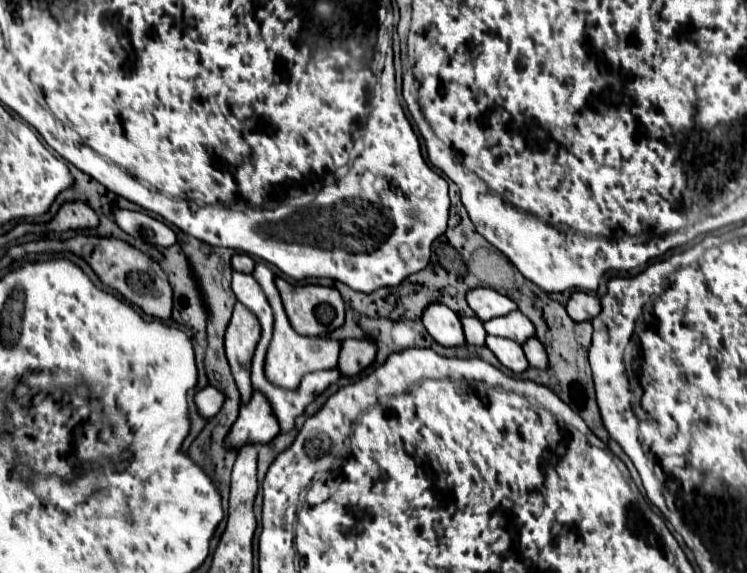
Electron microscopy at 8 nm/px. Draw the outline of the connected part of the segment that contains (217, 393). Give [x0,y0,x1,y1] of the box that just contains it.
[195,386,225,418]

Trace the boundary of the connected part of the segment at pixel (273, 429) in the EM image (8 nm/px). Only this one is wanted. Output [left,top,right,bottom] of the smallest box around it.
[227,392,281,450]

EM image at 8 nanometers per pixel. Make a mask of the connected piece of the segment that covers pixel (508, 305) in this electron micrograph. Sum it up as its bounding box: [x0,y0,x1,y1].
[465,288,517,322]

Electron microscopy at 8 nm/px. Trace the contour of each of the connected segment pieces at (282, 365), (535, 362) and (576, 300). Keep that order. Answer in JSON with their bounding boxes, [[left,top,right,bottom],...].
[[253,264,341,388],[523,338,547,368],[567,292,601,322]]

